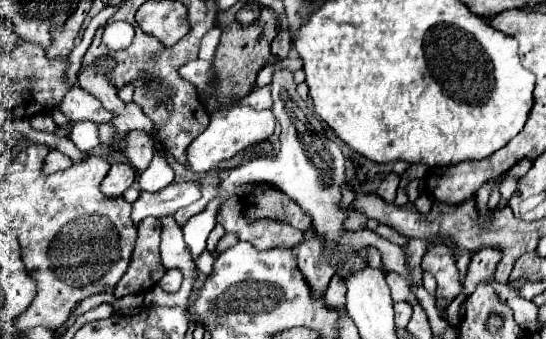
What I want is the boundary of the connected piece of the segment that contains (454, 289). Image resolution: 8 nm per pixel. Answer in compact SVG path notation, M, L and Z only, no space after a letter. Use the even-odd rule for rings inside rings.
M445 245L431 247L421 263L421 267L435 275L437 279L437 307L443 311L451 299L455 299L461 293L459 283L459 271L455 267L453 251Z

